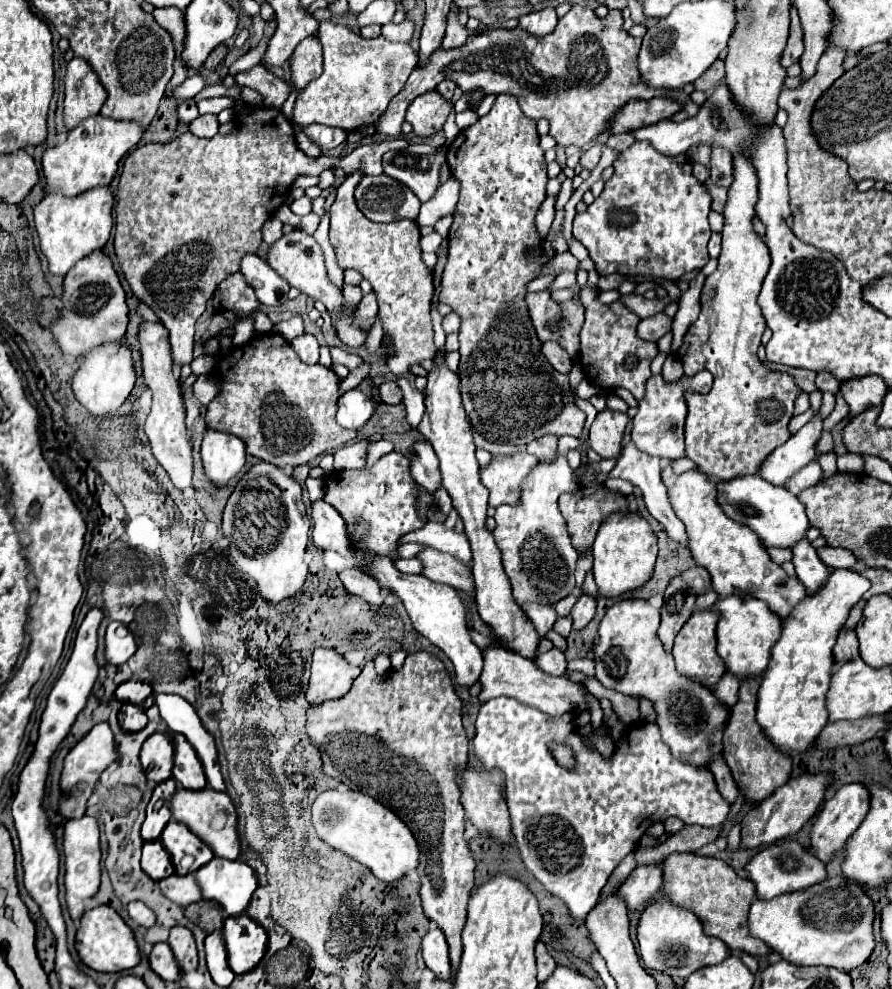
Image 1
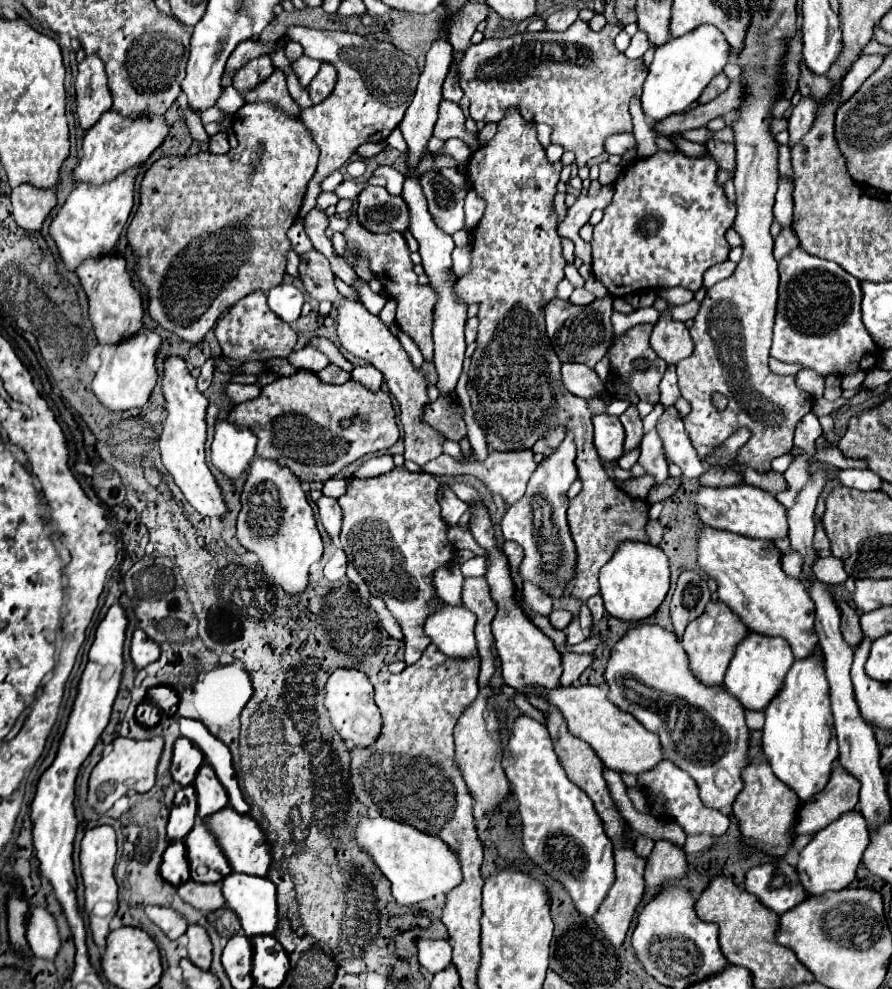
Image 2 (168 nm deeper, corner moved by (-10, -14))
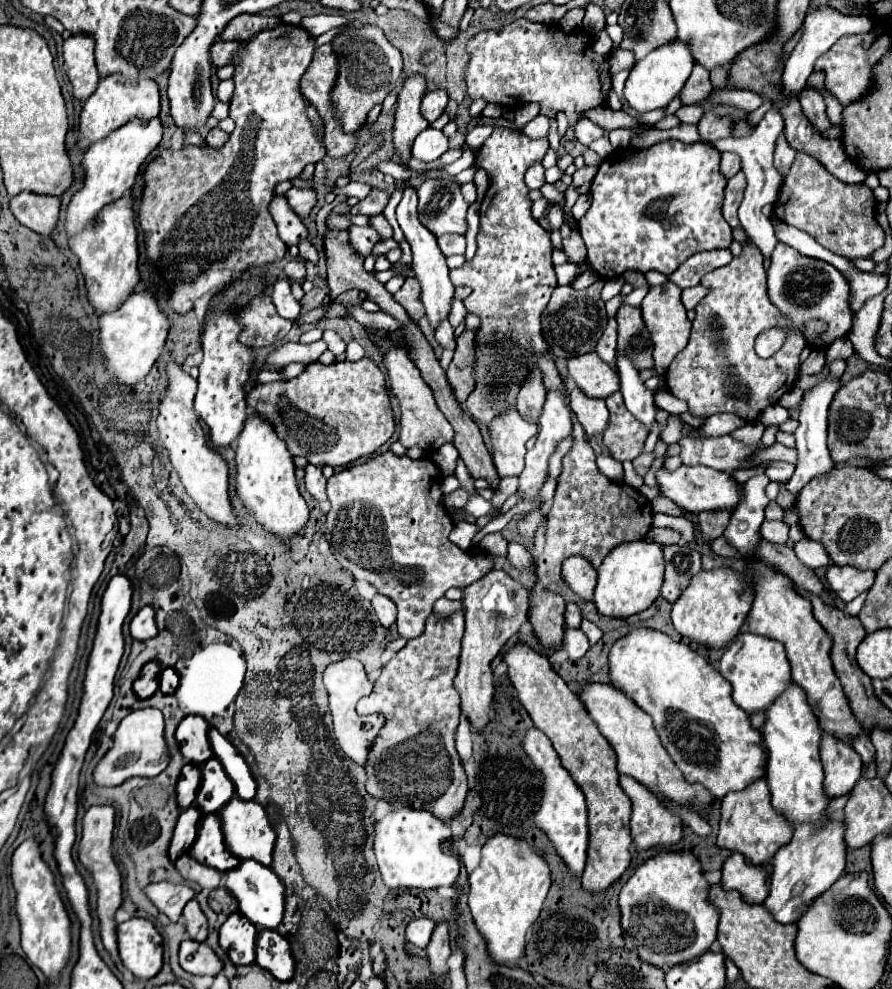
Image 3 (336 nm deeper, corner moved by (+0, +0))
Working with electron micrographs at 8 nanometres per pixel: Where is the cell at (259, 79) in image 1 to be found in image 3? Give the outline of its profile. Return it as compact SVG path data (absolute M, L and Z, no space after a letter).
M221 38L215 40L213 50L211 50L211 62L213 66L221 68L225 64L229 64L233 60L233 56L237 56L241 52L241 42L223 42Z

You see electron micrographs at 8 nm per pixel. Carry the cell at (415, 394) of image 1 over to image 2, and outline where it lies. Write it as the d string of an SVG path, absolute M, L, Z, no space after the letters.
M445 439L445 444L443 444L443 452L453 457L459 463L464 462L464 456L457 442L449 439Z

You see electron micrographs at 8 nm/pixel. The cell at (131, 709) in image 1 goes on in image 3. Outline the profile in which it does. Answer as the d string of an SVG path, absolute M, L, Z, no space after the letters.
M153 660L153 662L147 662L139 674L139 678L133 682L133 692L143 700L143 698L149 698L157 688L159 688L159 682L157 682L157 674L161 672L159 664Z

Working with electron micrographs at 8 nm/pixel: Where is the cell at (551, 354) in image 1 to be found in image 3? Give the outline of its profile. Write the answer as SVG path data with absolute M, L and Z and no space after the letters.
M595 352L569 358L567 374L591 398L607 398L619 390L619 374Z

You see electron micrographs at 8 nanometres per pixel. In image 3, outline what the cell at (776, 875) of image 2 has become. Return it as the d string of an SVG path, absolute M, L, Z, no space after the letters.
M731 854L723 864L723 888L739 890L749 904L763 904L769 896L771 864L753 866L743 854Z

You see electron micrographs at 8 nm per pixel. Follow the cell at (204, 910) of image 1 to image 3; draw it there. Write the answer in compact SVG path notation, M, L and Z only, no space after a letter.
M219 886L217 890L213 890L209 894L209 906L213 908L215 914L225 914L225 916L229 916L237 910L235 898L231 898L231 894L223 886Z

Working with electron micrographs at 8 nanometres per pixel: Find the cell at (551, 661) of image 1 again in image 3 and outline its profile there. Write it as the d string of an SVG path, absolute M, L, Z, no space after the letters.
M565 630L565 636L563 636L563 644L561 644L561 650L567 652L569 660L579 660L587 650L587 636L581 632L581 630Z

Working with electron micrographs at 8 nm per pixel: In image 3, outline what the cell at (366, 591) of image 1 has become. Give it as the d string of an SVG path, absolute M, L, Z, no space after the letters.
M375 594L375 598L373 598L371 602L373 602L373 608L375 608L375 612L377 612L379 622L381 622L385 628L389 628L389 626L395 622L395 614L397 614L397 608L395 608L395 604L391 602L391 598L387 598L387 596L383 596L383 594Z

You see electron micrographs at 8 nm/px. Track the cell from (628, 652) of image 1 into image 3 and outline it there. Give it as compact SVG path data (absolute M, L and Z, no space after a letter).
M635 628L613 644L609 652L609 676L615 688L625 692L643 712L653 718L661 744L687 782L707 788L715 798L723 798L731 790L743 790L765 772L763 766L767 754L763 750L759 730L751 726L745 710L733 702L729 682L687 644L675 642L665 632L653 628Z

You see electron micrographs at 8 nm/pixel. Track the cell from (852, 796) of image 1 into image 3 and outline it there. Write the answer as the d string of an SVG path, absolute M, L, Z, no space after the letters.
M829 820L821 826L797 824L795 834L789 844L781 846L773 856L773 876L771 892L765 906L775 916L777 922L789 924L799 918L799 914L811 904L811 900L823 894L835 880L843 876L845 870L845 822Z

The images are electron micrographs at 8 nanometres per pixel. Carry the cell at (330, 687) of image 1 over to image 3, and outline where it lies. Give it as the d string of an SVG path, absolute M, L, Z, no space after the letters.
M345 658L339 662L333 662L325 668L323 672L323 684L329 692L329 708L333 714L333 734L341 746L341 750L359 766L365 764L367 760L367 750L377 736L377 730L381 730L385 718L381 714L371 714L371 716L359 716L355 712L355 706L361 696L367 696L373 688L373 684L367 680L367 674L363 670L363 664L353 658Z

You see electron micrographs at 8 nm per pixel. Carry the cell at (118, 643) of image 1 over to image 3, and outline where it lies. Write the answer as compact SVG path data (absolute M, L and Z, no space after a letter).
M143 606L135 618L129 624L129 632L135 640L151 640L157 636L157 626L153 620L153 608L151 606Z

